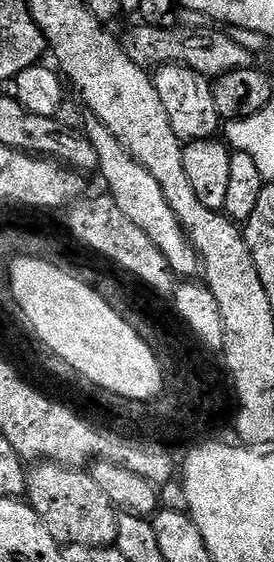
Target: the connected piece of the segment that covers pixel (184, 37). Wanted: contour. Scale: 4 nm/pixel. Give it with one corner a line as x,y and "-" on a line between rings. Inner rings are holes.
143,23
137,26
137,29
130,30
125,37
122,37
122,44
130,59
134,59
134,63
149,71
161,65
185,65
198,71
203,77
215,79
226,75
228,71
253,68
254,53
234,43
227,31
221,31
219,28
216,28
217,30
183,29
183,27
163,29

